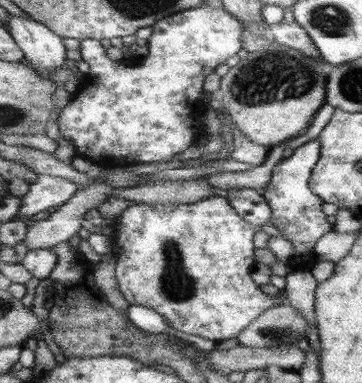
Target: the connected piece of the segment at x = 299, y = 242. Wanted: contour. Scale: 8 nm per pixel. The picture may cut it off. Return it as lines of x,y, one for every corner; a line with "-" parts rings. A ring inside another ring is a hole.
317,138
302,144
287,159
280,161
273,172
270,185
264,190
263,196
272,206
273,216
271,225
276,227
284,239
293,245
293,255
289,266
305,267
308,259
316,255
316,246
320,239
335,230
328,221
328,214
323,210
325,201
311,188
311,179
314,169
319,165
323,156
323,145

